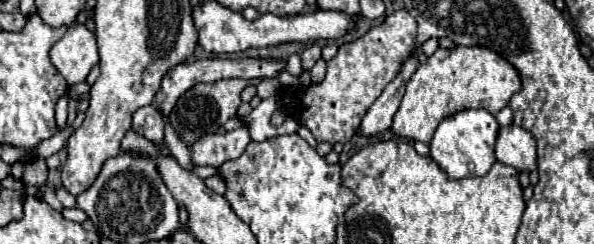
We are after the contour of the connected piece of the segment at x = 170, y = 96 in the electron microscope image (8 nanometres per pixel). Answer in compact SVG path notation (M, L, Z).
M203 59L203 61L193 61L193 63L179 63L171 67L163 81L159 91L155 93L155 107L163 117L167 117L187 89L191 89L195 83L213 83L219 79L229 79L229 77L241 77L241 79L253 79L253 77L275 77L281 69L285 69L285 61L259 61L259 59L243 59L243 61L227 61L227 59Z

